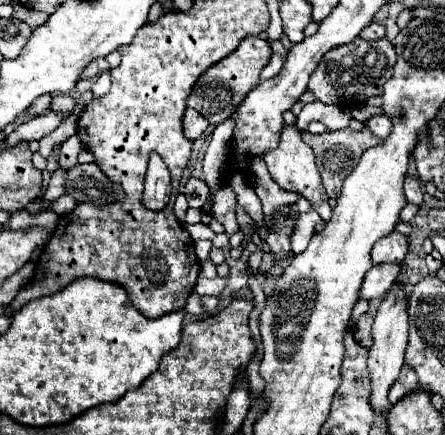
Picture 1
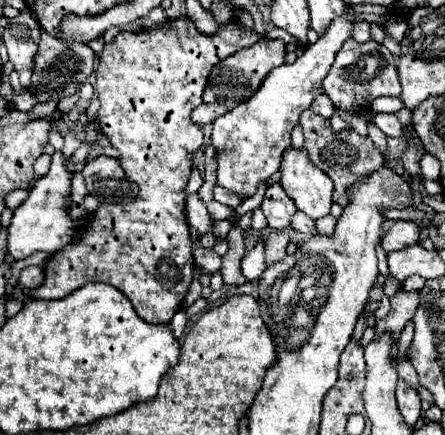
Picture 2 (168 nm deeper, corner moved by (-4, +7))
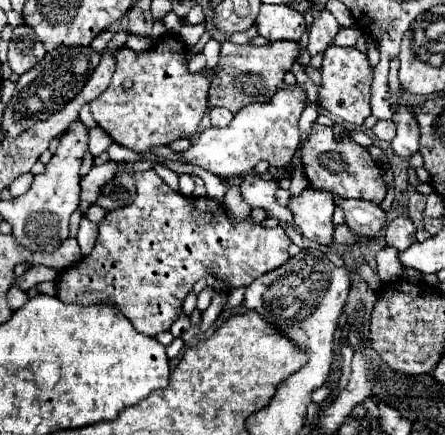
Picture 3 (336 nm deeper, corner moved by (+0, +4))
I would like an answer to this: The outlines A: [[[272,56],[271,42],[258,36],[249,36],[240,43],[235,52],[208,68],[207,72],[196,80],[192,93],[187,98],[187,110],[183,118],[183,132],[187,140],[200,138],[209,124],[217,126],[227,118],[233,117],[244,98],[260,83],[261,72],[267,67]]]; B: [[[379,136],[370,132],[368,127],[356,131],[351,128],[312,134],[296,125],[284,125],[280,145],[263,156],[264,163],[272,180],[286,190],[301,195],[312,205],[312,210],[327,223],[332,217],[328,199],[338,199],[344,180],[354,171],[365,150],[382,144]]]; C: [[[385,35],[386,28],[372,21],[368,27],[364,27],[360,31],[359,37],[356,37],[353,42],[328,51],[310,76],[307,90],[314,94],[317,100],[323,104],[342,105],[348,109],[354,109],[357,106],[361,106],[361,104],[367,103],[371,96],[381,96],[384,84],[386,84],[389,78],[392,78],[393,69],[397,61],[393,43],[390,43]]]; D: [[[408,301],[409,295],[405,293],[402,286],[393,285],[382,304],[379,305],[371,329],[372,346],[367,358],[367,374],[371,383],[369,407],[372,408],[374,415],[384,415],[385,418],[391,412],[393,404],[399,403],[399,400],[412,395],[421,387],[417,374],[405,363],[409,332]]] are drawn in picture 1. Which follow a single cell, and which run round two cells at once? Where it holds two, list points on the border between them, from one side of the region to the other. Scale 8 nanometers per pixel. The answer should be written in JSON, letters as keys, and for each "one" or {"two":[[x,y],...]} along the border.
{"A":{"two":[[187,107],[195,109],[209,123]]},"B":{"two":[[302,130],[301,139],[312,151],[317,172],[328,198]]},"C":{"two":[[358,37],[366,40],[384,37]]},"D":{"two":[[405,363],[401,367],[398,377],[389,387],[387,398],[392,404]]}}

